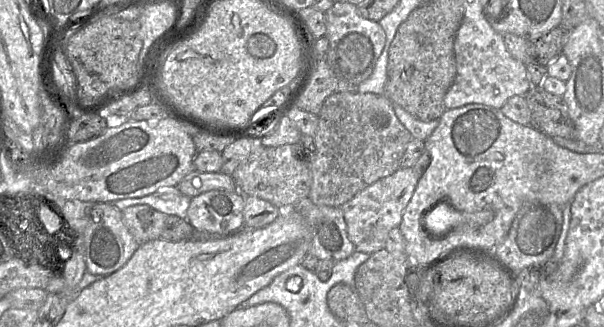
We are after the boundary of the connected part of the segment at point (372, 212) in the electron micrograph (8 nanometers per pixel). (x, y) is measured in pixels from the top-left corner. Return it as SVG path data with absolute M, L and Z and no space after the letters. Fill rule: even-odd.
M400 167L393 174L367 186L340 207L347 224L348 237L356 251L370 255L385 248L388 233L399 227L419 178L413 168Z

